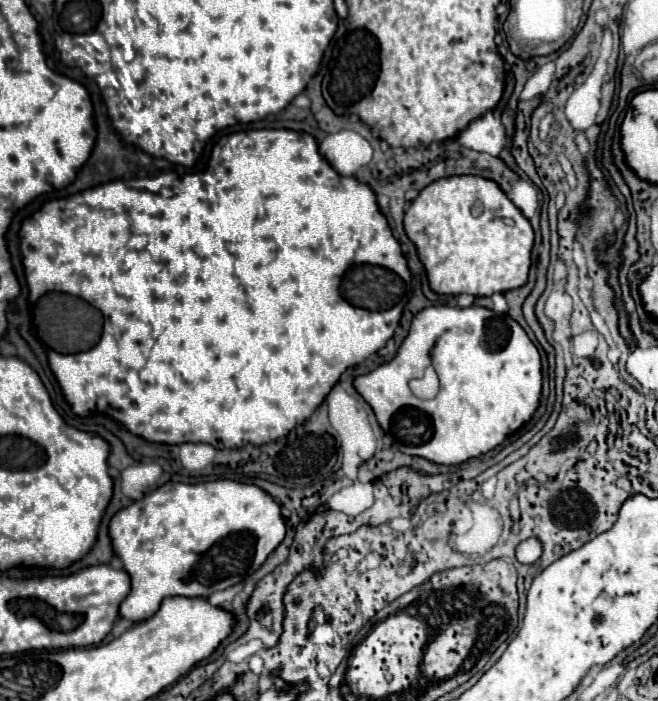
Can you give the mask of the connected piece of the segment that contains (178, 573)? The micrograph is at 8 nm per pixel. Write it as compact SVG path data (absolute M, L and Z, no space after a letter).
M233 480L201 484L167 482L145 498L121 508L109 522L109 536L113 542L113 552L123 562L125 572L131 576L131 592L119 606L119 618L141 622L159 610L163 598L207 598L217 590L243 582L285 538L285 520L279 504L275 504L267 492L253 484Z

